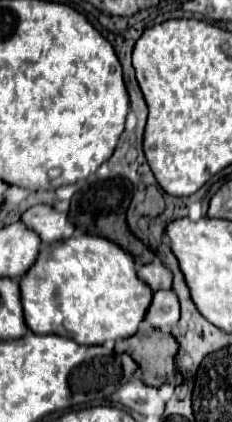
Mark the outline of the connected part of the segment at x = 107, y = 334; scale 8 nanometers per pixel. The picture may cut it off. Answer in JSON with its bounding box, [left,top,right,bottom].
[21,234,153,346]

